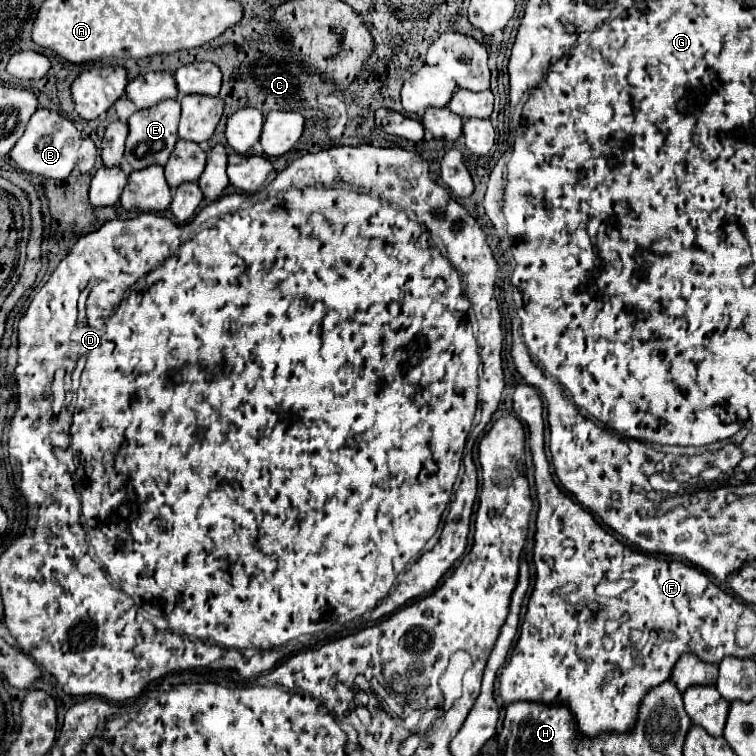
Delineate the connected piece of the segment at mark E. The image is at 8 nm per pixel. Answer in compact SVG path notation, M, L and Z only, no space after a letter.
M161 100L155 106L137 110L129 118L129 122L127 122L129 136L127 136L127 144L125 144L125 158L129 160L133 170L141 170L141 168L147 168L151 164L161 164L161 166L167 164L167 158L173 152L175 142L177 142L179 114L181 114L179 100Z

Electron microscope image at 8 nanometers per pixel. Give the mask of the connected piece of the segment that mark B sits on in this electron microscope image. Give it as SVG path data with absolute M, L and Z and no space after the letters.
M39 108L27 128L25 128L25 134L19 138L19 142L13 146L11 150L11 160L15 162L15 166L23 172L29 172L29 174L39 174L39 176L45 176L45 178L55 178L55 180L63 180L71 174L71 170L75 168L77 164L77 150L79 150L79 144L81 144L81 134L79 130L75 128L75 124L67 118L63 118L61 114L57 112L51 112L51 110L45 110L45 108Z

